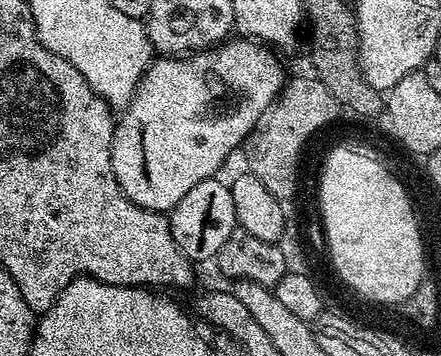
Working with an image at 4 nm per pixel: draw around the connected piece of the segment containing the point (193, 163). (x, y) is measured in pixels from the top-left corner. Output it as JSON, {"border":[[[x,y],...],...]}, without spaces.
{"border":[[[229,38],[216,45],[212,51],[195,52],[186,55],[184,58],[167,56],[154,59],[150,63],[149,69],[143,74],[131,102],[120,113],[113,130],[113,145],[109,148],[111,150],[111,166],[115,170],[115,178],[119,182],[122,192],[125,193],[125,197],[152,212],[168,214],[179,202],[179,198],[183,198],[183,194],[187,194],[187,190],[199,186],[199,182],[214,179],[223,166],[224,160],[232,151],[240,149],[244,145],[245,137],[252,134],[257,123],[265,117],[266,110],[281,95],[282,85],[287,80],[287,73],[285,74],[284,70],[281,69],[281,64],[277,61],[276,55],[278,56],[278,53],[272,47],[262,46],[256,40]]]}

